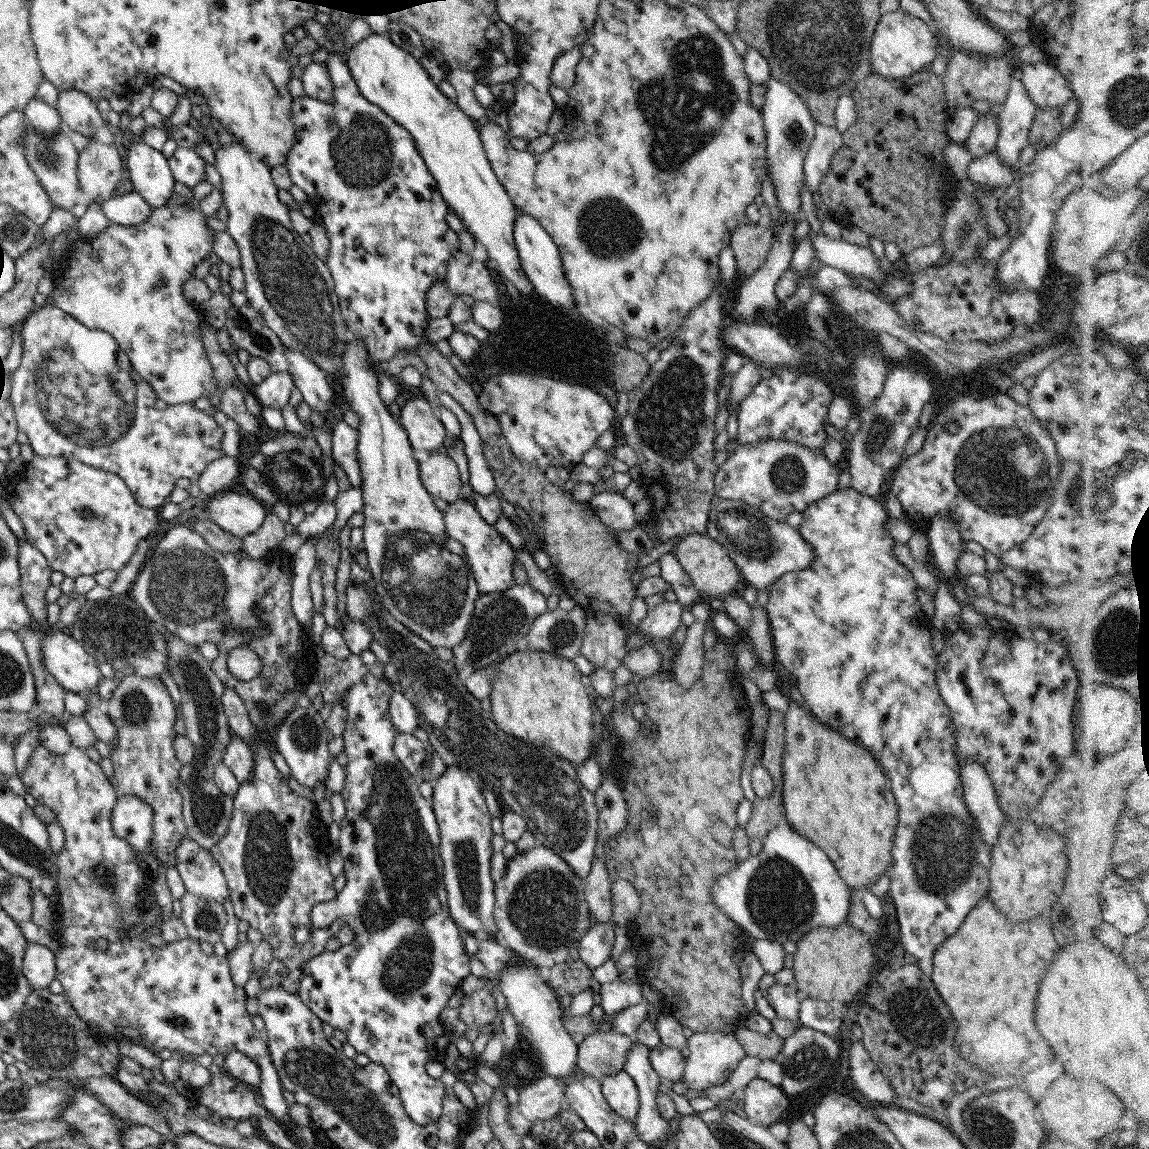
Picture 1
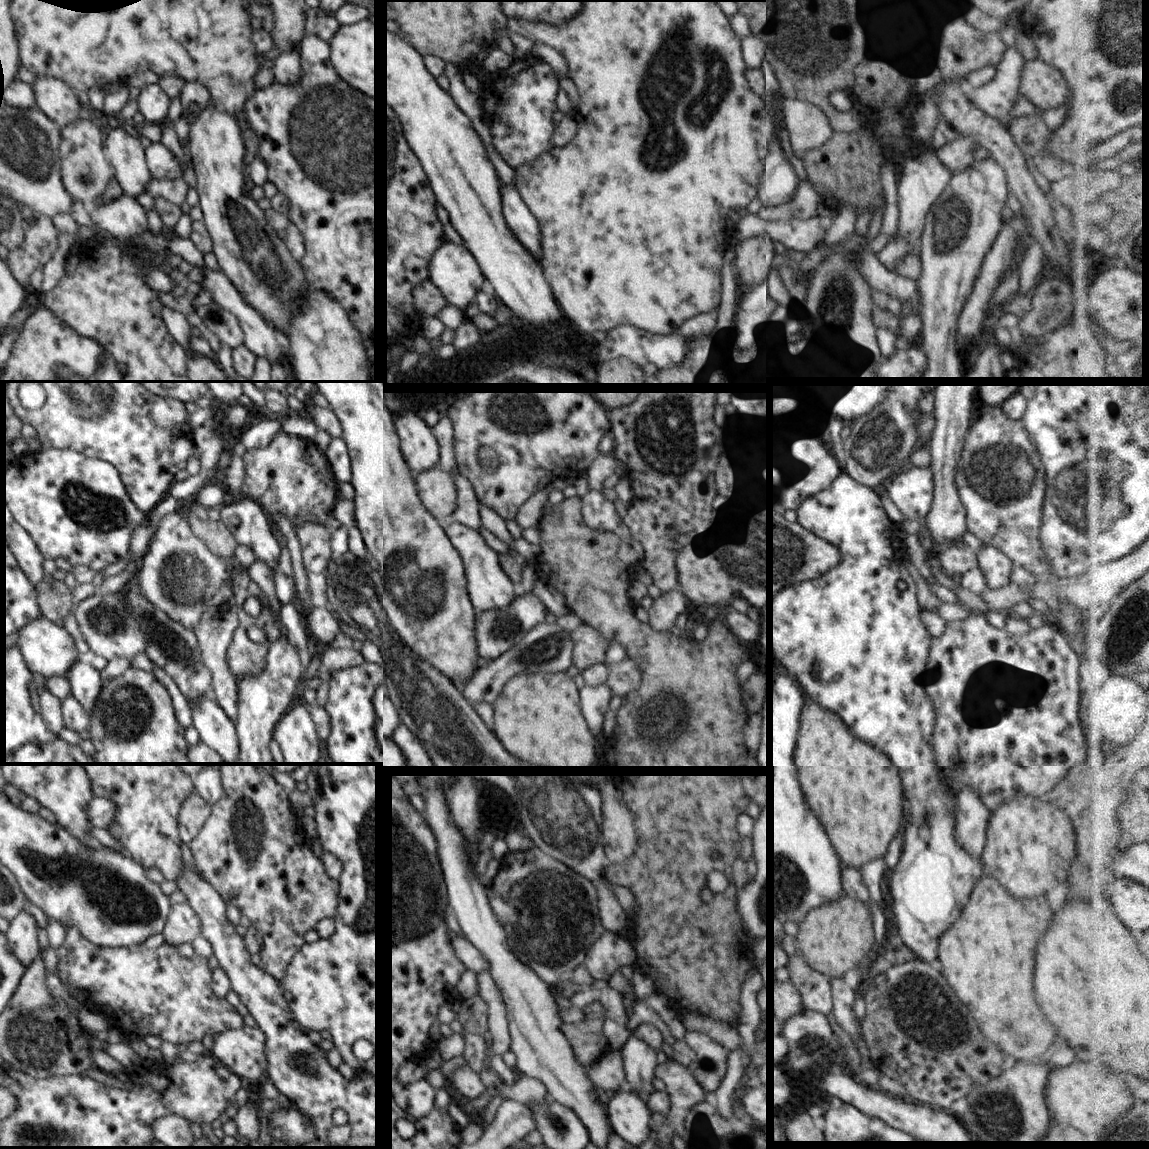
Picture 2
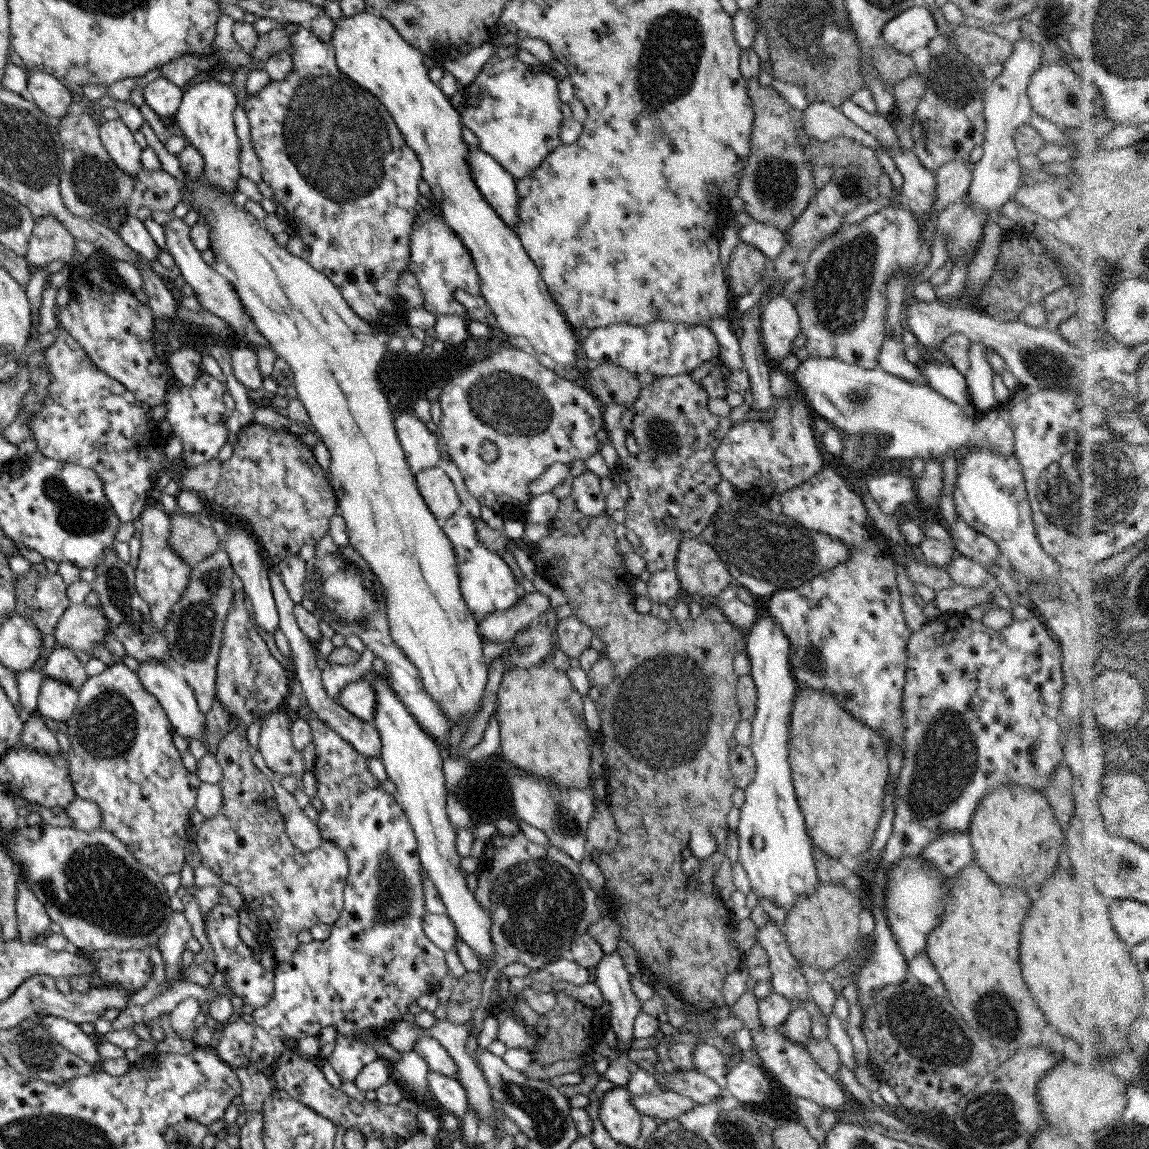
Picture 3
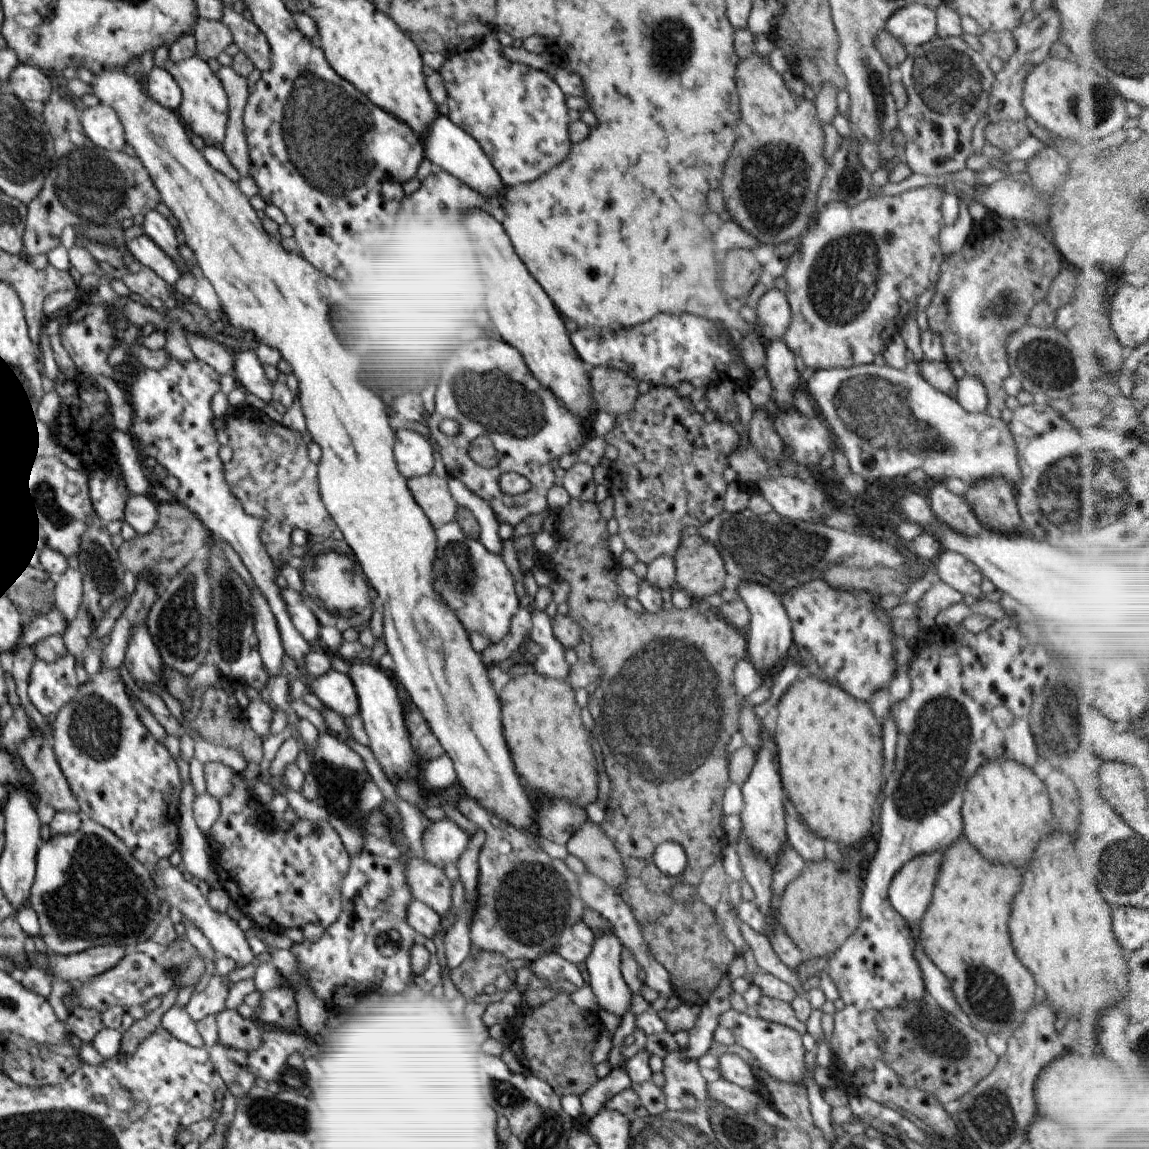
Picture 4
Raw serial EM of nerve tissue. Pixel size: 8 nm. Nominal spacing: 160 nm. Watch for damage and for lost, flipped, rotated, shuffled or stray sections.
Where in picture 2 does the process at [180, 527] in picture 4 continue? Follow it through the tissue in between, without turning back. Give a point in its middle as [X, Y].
[219, 537]

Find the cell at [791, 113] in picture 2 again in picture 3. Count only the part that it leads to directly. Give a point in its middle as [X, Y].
[821, 121]

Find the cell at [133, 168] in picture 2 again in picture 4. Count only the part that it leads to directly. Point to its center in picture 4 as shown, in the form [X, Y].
[102, 125]

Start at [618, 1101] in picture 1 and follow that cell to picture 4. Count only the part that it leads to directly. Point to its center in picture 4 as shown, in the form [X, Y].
[612, 1131]

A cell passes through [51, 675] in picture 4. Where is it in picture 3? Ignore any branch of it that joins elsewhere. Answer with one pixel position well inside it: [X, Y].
[58, 700]

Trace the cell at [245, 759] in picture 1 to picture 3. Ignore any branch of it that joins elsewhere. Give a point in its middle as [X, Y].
[181, 705]

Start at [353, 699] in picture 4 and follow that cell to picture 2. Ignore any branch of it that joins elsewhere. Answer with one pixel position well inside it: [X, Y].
[384, 718]

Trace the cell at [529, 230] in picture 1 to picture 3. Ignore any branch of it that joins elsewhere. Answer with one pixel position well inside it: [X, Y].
[499, 187]

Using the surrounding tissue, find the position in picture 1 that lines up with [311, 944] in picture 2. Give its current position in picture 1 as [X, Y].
[319, 948]

